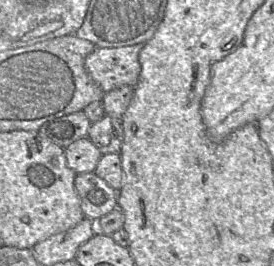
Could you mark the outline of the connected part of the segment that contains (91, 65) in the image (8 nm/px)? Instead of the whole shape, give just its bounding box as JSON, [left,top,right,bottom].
[84,44,144,93]

